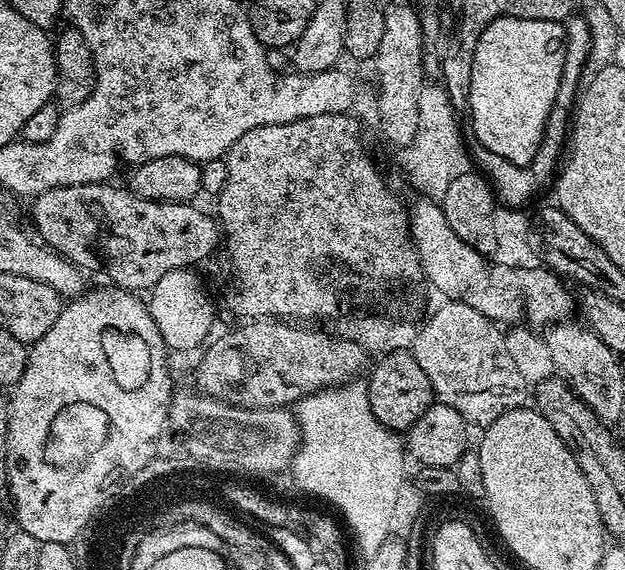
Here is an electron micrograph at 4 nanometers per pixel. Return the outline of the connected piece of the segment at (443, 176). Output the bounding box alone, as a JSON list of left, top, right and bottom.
[402,85,473,200]

